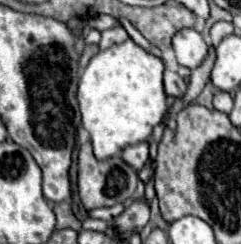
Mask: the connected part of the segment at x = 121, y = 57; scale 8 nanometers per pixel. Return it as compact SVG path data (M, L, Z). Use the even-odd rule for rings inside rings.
M126 39L94 55L84 69L78 85L82 125L92 137L94 155L108 159L128 145L148 141L152 129L162 121L168 103L162 87L164 63L144 47Z

